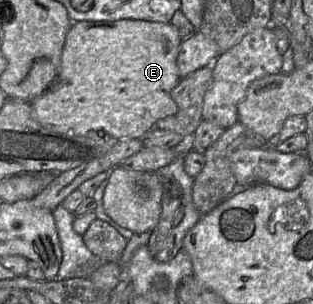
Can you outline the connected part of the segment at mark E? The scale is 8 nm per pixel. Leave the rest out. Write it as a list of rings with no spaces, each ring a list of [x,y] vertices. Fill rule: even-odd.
[[[136,19],[72,22],[54,86],[30,103],[35,119],[46,129],[66,136],[110,135],[118,140],[142,139],[155,128],[158,120],[177,112],[171,91],[181,80],[177,55],[182,40],[170,22]]]

